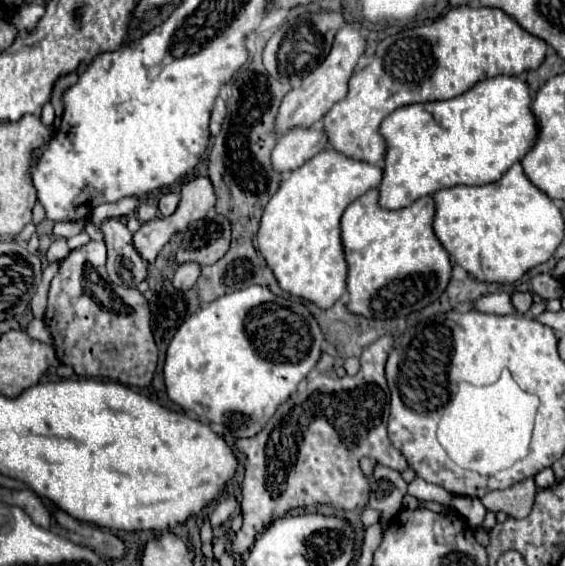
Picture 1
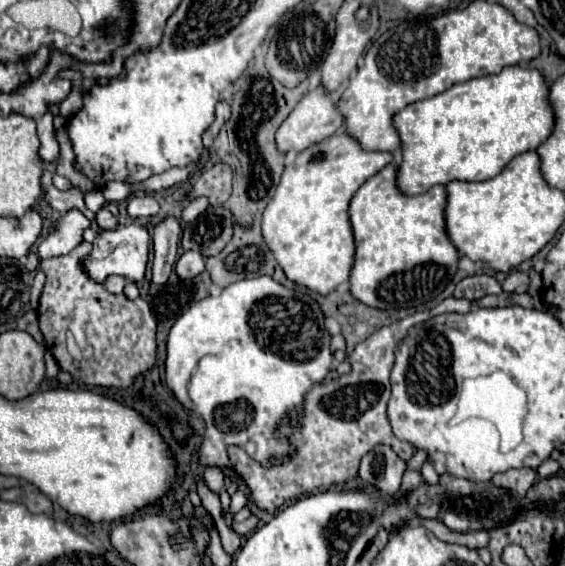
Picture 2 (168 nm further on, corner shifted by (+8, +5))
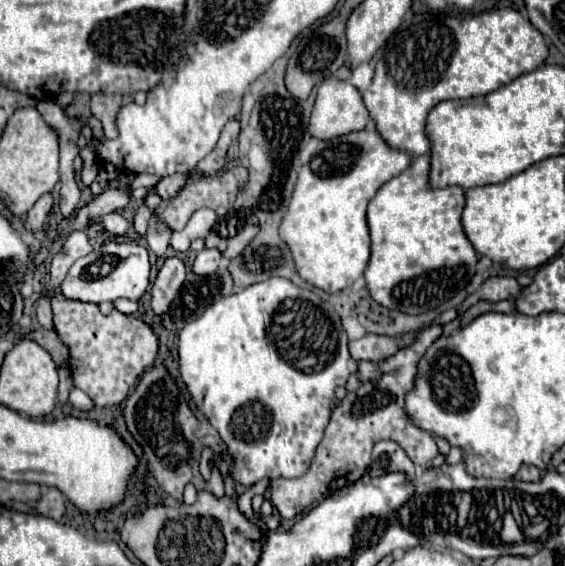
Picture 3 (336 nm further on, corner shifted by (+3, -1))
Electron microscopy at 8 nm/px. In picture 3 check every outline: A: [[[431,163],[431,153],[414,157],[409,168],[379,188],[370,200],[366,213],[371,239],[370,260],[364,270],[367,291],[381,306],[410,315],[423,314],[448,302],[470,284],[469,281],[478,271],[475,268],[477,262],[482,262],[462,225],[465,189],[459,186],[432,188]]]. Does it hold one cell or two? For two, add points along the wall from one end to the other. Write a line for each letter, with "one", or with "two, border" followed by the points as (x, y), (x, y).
A: one

